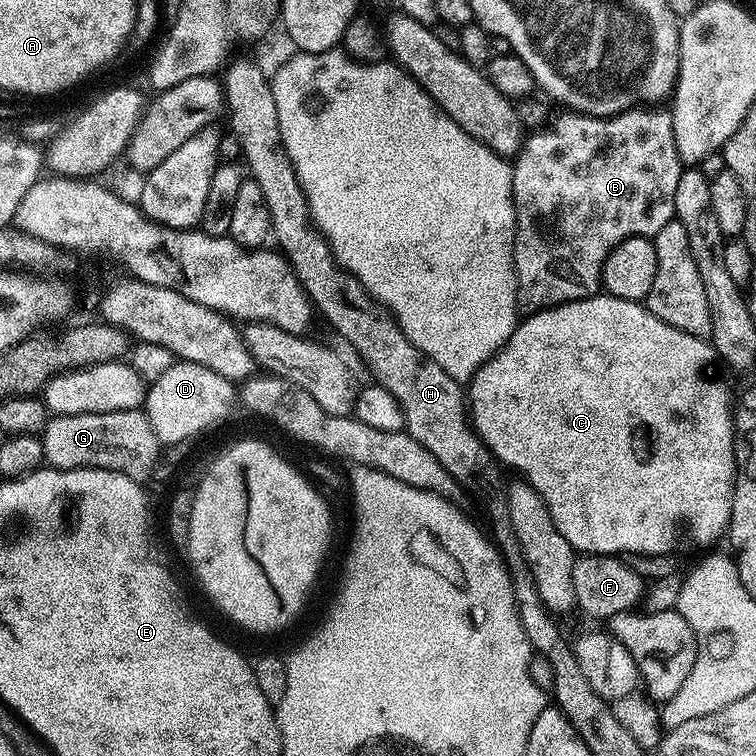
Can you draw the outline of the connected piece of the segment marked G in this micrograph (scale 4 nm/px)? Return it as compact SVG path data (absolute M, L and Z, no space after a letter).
M140 408L106 414L53 415L44 425L44 464L49 468L74 470L97 468L129 476L134 481L149 479L156 464L161 463L162 445L147 412Z

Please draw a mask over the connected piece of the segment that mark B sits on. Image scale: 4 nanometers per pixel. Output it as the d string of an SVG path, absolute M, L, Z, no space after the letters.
M637 106L630 109L628 112L623 112L617 116L581 116L579 112L571 110L565 111L565 116L560 116L551 121L550 126L545 127L543 130L536 130L525 139L521 145L519 152L514 158L512 164L512 205L514 206L514 214L516 215L516 229L514 230L514 266L516 267L516 306L521 313L531 314L533 312L540 312L543 308L553 308L559 304L566 302L574 302L582 298L590 298L597 295L602 288L602 270L604 269L604 259L610 254L610 250L614 246L618 246L618 242L622 242L627 236L646 236L655 238L658 230L662 230L662 226L666 226L666 222L670 222L675 217L675 195L677 193L678 180L682 171L680 162L680 155L678 154L678 146L674 142L674 126L672 125L671 111L664 110L664 112L656 112L660 110L649 110L644 106Z

